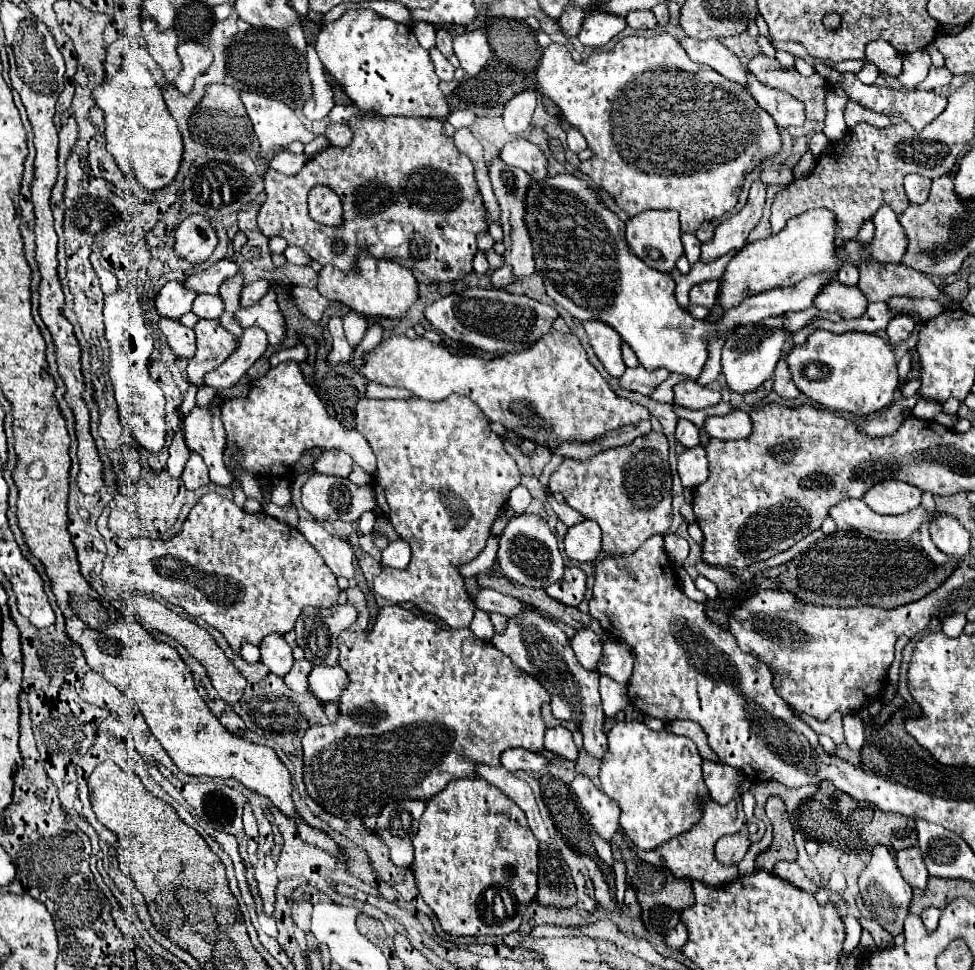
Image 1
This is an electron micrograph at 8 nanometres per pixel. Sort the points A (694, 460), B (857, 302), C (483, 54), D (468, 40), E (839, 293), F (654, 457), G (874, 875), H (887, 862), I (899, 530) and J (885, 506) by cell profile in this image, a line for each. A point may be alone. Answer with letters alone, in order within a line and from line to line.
A
B E
C D
F
G H
I
J

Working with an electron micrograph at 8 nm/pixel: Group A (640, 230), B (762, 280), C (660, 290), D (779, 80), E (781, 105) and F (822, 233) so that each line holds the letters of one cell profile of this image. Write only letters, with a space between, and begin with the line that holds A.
A
B F
C
D
E

